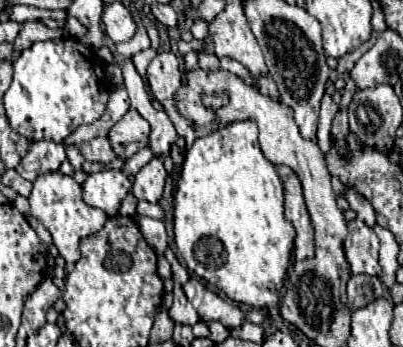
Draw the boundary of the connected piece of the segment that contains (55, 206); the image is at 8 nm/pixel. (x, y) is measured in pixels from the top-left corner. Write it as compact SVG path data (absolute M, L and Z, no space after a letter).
M49 172L33 182L29 206L31 206L31 216L35 216L49 230L53 244L57 246L59 254L65 258L67 264L75 264L79 260L81 238L99 232L107 222L107 214L103 210L91 208L83 202L81 186L71 176L63 176L59 172Z

